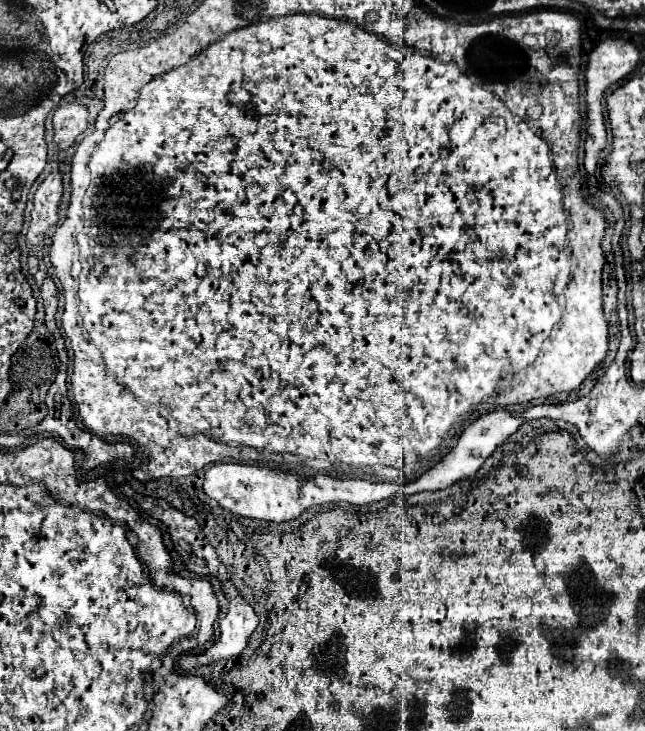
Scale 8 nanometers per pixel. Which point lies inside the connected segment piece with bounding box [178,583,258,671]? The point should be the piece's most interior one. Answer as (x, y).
(235, 629)

